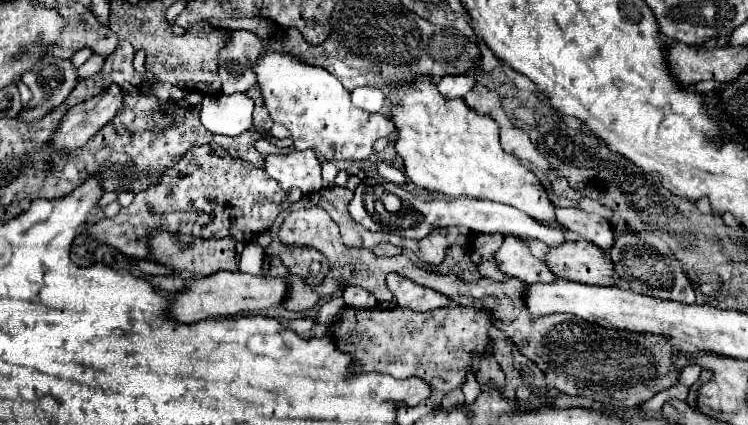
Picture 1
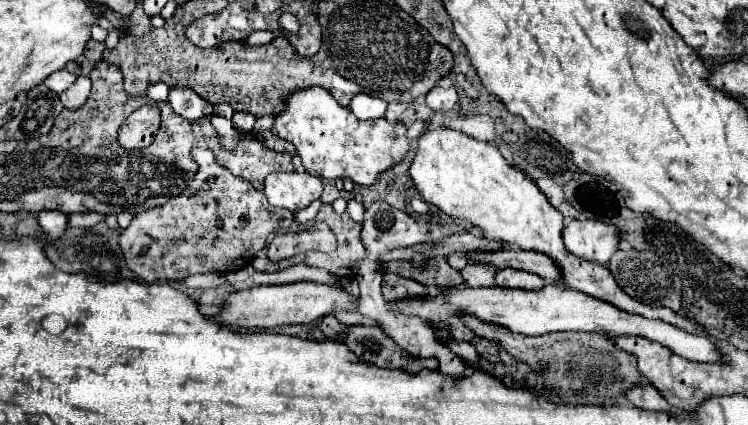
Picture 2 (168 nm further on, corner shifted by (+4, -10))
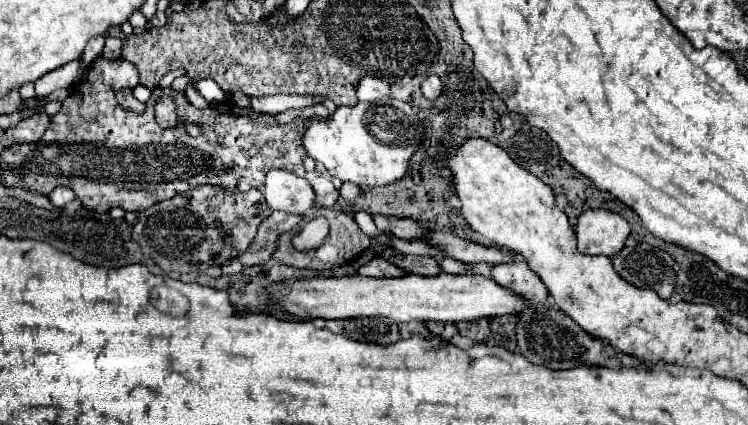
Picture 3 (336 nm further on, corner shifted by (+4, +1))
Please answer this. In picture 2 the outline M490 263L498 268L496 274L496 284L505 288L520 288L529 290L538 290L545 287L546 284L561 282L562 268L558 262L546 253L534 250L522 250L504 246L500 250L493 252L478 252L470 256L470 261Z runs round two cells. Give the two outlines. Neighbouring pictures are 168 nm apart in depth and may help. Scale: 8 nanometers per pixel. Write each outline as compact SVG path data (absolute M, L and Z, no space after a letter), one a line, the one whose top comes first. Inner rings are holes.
M504 246L493 252L478 252L470 256L470 261L490 263L500 269L512 268L539 275L546 284L561 282L562 268L558 262L546 253L534 250L522 250Z
M512 268L498 270L496 284L499 287L529 290L538 290L546 286L546 282L539 275Z

